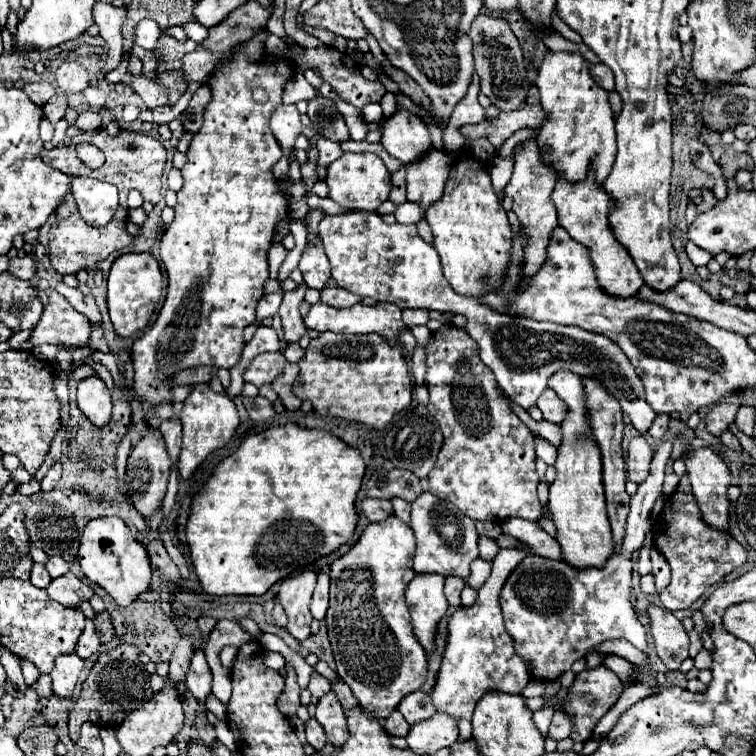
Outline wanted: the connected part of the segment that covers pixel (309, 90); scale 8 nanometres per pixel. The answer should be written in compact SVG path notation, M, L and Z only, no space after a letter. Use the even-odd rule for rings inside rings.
M296 72L286 84L282 100L284 100L284 104L296 104L300 100L312 100L314 96L316 96L316 90L306 82L304 74Z

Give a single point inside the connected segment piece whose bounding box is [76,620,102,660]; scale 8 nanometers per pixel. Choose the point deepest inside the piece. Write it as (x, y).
(89, 642)

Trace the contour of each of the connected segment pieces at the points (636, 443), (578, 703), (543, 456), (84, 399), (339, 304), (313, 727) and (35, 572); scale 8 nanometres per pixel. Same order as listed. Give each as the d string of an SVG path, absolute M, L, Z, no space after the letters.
M642 436L632 438L632 442L628 446L628 478L632 482L640 484L646 480L646 476L650 474L652 456L654 456L654 452Z
M604 664L598 666L598 668L594 668L594 670L582 670L576 676L574 684L570 686L570 698L568 698L568 702L560 706L560 708L564 708L564 712L570 712L568 716L572 716L572 722L574 722L574 730L572 730L570 738L576 740L576 742L586 742L592 736L592 730L598 724L598 720L616 704L616 700L620 698L622 690L624 690L624 684Z
M535 438L535 452L537 458L543 460L548 466L554 466L557 458L557 449L547 440Z
M90 376L78 382L78 406L94 426L110 422L112 398L102 378Z
M336 286L336 288L324 288L322 290L322 298L320 298L324 304L332 306L332 308L350 308L354 306L356 302L360 302L360 296Z
M310 718L306 722L306 740L310 746L314 746L316 750L322 750L326 744L326 734L324 728L320 726L320 722L316 718Z
M34 564L32 566L32 576L30 576L30 582L34 584L34 586L38 586L38 588L46 588L48 584L50 584L50 574L48 574L48 570L44 568L44 566L40 566L40 564Z

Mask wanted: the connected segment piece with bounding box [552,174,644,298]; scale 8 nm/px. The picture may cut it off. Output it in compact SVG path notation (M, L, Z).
M562 174L556 180L554 192L552 192L552 202L558 210L558 224L580 244L584 244L586 248L590 248L590 256L592 262L596 266L596 276L598 282L602 284L602 288L614 296L622 296L622 298L630 298L634 296L644 280L638 274L638 268L634 264L634 260L630 258L628 250L616 240L612 228L610 228L610 220L608 220L608 212L612 208L612 196L604 190L604 184L598 184L594 180L594 176L588 176L582 182L568 182Z

